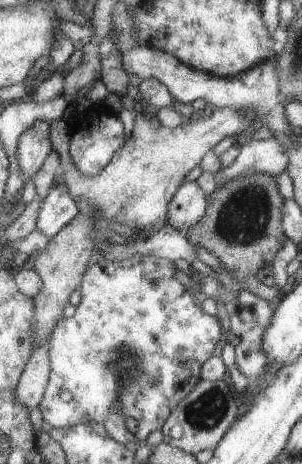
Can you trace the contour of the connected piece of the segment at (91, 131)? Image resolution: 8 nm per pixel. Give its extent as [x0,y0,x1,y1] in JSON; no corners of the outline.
[67,102,127,178]

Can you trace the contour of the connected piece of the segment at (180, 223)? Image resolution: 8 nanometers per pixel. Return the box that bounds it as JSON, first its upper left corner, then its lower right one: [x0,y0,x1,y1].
[169,182,208,232]

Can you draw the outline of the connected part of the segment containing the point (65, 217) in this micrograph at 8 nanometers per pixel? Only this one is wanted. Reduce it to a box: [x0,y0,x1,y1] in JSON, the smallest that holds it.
[37,183,79,239]

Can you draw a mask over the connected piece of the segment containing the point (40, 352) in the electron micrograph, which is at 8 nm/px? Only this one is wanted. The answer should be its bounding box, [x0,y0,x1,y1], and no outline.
[18,338,51,410]

